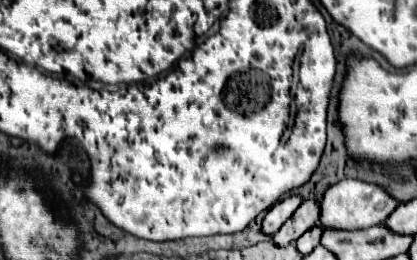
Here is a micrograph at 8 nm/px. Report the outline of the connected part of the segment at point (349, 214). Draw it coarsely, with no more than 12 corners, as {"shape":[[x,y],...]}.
{"shape":[[358,179],[330,187],[320,225],[356,231],[398,207],[382,187]]}

